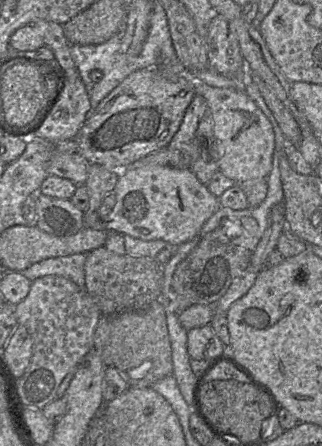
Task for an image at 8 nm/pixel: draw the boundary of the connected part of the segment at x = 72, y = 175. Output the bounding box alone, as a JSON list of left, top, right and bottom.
[47,139,88,185]

